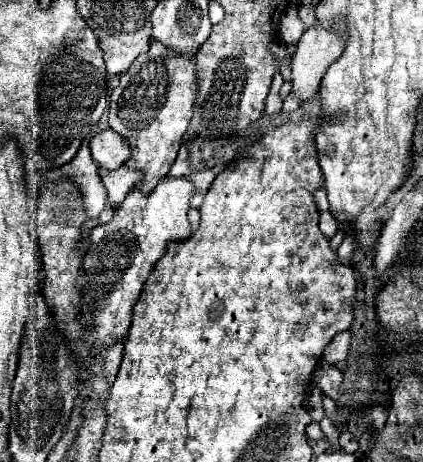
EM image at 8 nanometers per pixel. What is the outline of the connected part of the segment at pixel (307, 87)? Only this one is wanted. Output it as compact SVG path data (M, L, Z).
M334 19L332 21L332 29L330 33L326 33L324 27L310 27L308 31L304 31L304 35L300 37L298 41L298 47L296 47L296 53L292 57L292 91L296 95L300 95L304 101L314 97L318 87L320 87L320 81L322 81L322 75L326 73L328 65L332 61L336 61L338 55L342 55L344 47L346 47L346 39L348 39L348 33L346 33L346 23L344 21L338 21Z

